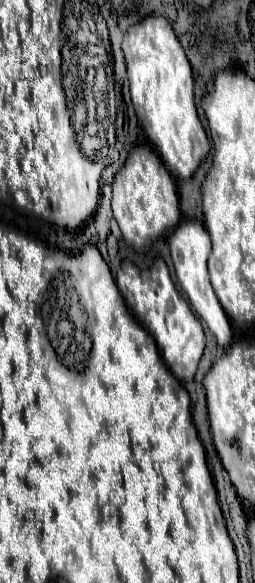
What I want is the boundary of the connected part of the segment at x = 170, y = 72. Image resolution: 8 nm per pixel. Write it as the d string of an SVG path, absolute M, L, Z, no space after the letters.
M147 16L139 24L133 24L123 40L123 54L133 108L147 138L173 174L191 178L199 162L209 152L209 140L199 122L193 100L191 64L171 24L163 16Z

